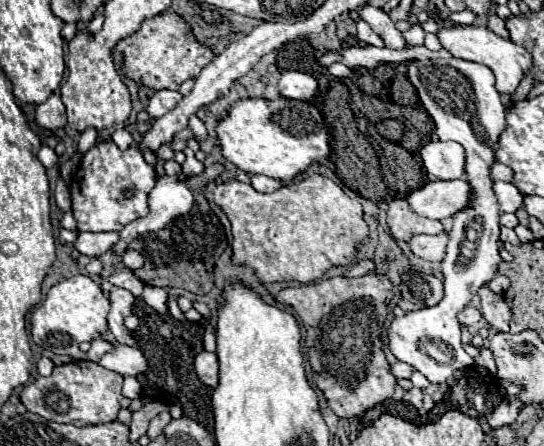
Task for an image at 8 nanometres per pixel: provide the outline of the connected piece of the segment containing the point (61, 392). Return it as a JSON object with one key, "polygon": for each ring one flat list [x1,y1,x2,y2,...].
{"polygon":[[77,360,63,366,55,366,53,374,43,378,35,378,29,382,21,392,21,402,33,414,43,416,47,422,59,424,75,424,75,426,89,426,89,424,105,424,117,418,121,410,121,386,123,378,115,372,101,368,89,360]]}

